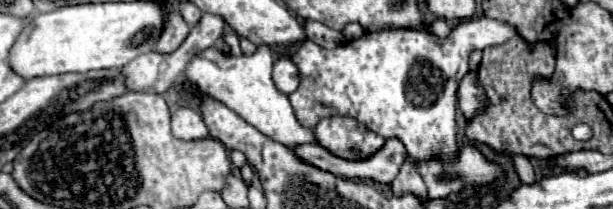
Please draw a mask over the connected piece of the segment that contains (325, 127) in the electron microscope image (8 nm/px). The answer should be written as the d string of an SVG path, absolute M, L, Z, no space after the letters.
M326 117L316 125L314 133L320 147L348 161L364 161L364 157L372 157L384 145L380 135L368 131L352 117Z

